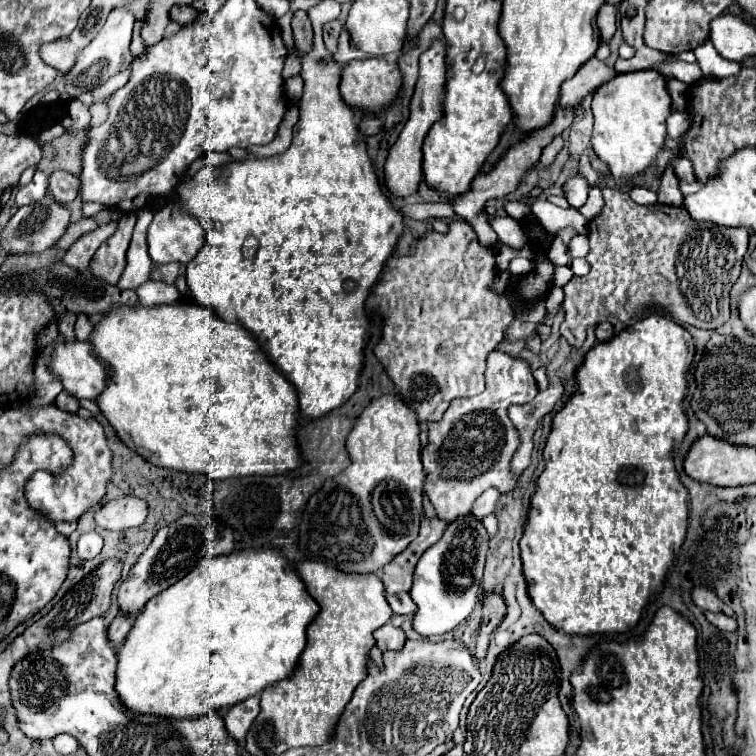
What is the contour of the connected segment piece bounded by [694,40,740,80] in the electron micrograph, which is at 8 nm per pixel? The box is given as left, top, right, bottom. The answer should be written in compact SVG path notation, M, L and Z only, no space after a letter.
M706 40L694 54L696 54L698 64L700 64L700 68L702 68L702 72L704 72L706 78L722 80L722 78L740 74L740 64L722 58L722 56L714 50L714 46L712 46L710 40Z

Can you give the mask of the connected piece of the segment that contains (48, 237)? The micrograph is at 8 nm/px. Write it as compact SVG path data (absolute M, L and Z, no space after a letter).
M50 194L44 196L40 202L28 204L18 208L18 212L10 218L2 232L2 244L6 252L10 254L22 254L22 252L44 252L48 246L60 240L60 236L66 232L70 224L70 210L62 204L58 204Z

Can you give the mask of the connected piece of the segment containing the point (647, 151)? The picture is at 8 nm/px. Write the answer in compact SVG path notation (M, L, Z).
M656 70L626 72L602 84L592 98L594 132L592 148L596 156L608 164L618 186L624 186L636 174L644 172L666 142L666 120L672 114L672 100L666 88L666 78Z

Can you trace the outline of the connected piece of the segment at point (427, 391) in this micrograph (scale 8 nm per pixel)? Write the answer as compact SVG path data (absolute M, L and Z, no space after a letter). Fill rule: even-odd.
M452 220L448 234L430 230L416 242L408 256L392 256L374 286L374 294L380 294L378 308L384 318L382 340L374 348L374 354L394 382L398 398L418 414L420 422L440 420L454 398L484 392L486 356L490 350L498 348L514 320L508 298L492 288L496 272L494 250L482 246L464 220Z

